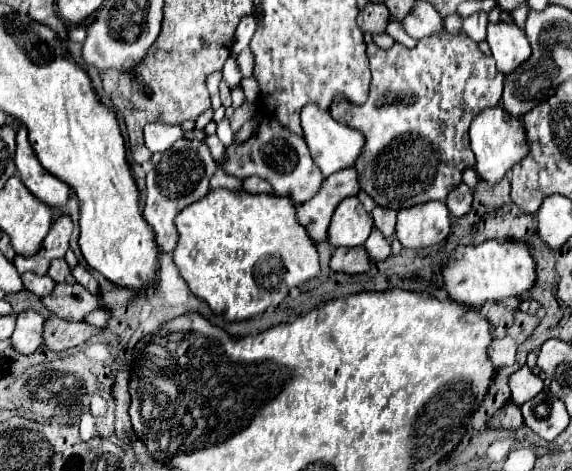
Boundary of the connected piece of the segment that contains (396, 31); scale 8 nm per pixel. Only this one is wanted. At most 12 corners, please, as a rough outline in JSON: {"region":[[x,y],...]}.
{"region":[[389,20],[385,30],[395,42],[413,48],[417,44],[401,22]]}

